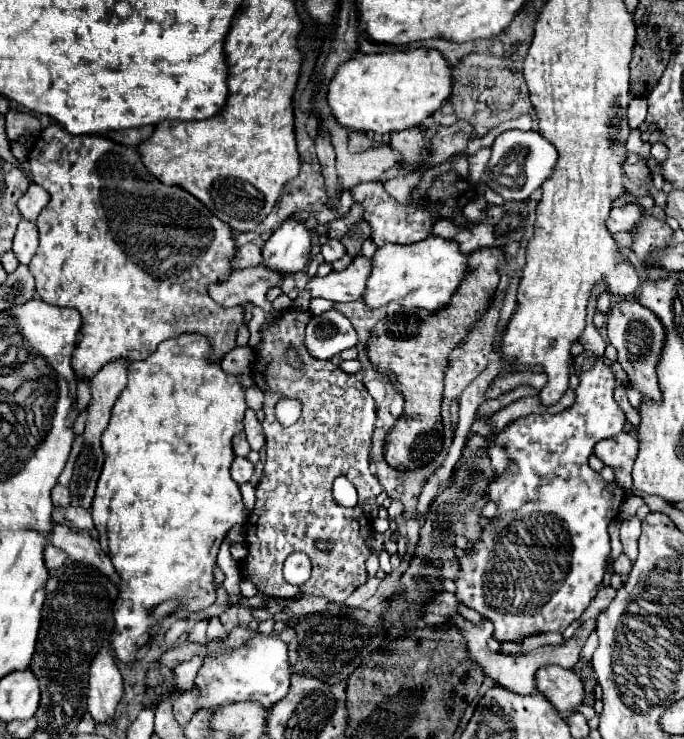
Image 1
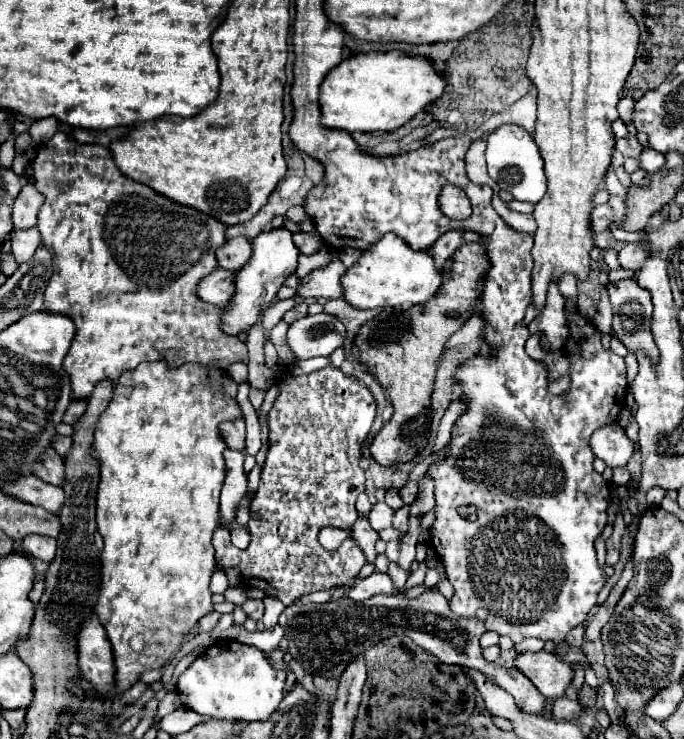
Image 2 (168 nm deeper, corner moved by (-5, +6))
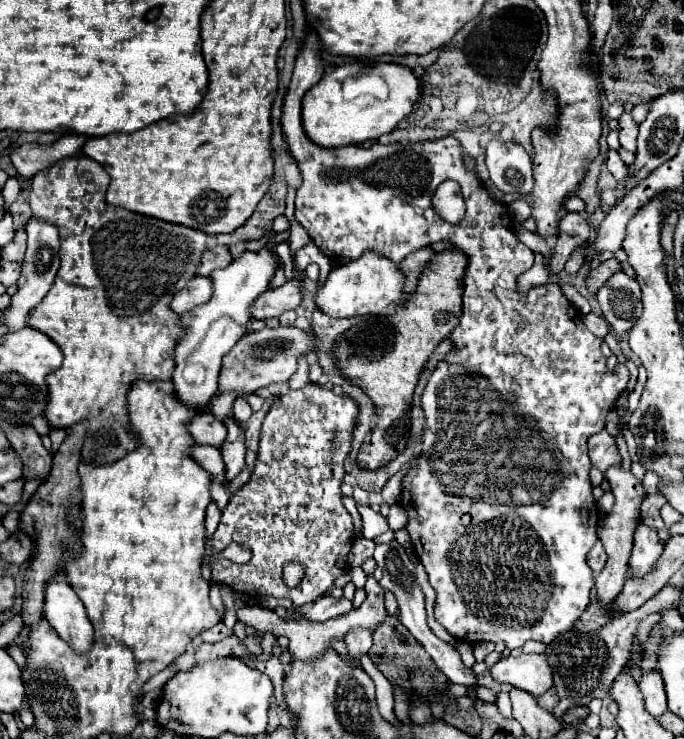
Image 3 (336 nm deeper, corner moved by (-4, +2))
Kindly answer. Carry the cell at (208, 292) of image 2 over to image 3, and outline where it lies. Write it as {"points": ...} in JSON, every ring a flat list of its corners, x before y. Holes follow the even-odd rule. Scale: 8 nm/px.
{"points":[[198,275,198,277,194,277,194,281,190,281,190,285,186,285,186,289,182,289,182,295,180,295,180,291,176,293,170,307,180,315,188,313,190,309,210,301,212,289,214,289,214,283,210,281,210,277]]}

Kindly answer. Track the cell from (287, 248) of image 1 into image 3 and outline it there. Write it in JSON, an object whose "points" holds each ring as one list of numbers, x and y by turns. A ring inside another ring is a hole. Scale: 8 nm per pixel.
{"points":[[264,245,260,251,244,251,228,267,210,273,210,277,214,281,212,299,206,305,198,305,198,309,192,309,190,313,182,315,182,325,186,327,186,337,184,337,184,341,180,341,176,345,176,373,174,373,172,381,174,381,176,393,182,395,182,401,186,401,186,405,208,405,208,401,216,395,222,359,236,345,236,341,240,341,248,333,248,323,252,321,250,309,256,303,256,299,270,289,270,281,278,267,280,267,278,253]]}

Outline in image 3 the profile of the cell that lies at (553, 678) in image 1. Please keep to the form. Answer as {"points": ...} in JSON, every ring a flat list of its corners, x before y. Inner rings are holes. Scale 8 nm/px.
{"points":[[510,655,490,667,492,677,500,683,524,689,534,697,544,695,554,687,554,671,546,661,546,655]]}

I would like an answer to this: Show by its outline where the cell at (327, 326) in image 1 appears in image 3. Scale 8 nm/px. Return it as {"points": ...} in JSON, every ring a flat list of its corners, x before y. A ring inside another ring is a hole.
{"points":[[264,327,262,331,248,333,224,357,222,373,218,379,220,385,218,391,254,393,270,383,284,383,296,373,300,357,316,355,316,351,318,351,318,337,314,331,306,333,298,327,276,327,276,329]]}

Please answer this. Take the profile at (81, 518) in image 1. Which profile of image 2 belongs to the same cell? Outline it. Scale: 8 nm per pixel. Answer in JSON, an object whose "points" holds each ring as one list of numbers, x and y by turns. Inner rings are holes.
{"points":[[35,475,21,477,19,481,7,481,1,485,1,489,9,497,19,497,21,501,39,505,51,513,59,513,59,509,63,507,63,489,57,485,45,483]]}

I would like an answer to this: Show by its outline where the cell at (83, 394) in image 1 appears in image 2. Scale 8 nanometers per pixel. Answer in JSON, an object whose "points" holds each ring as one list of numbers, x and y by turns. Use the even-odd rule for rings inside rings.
{"points":[[73,399,71,405,69,405,69,409,63,415,63,423,75,425,75,421,85,413,85,407,87,407,87,401,85,399]]}

